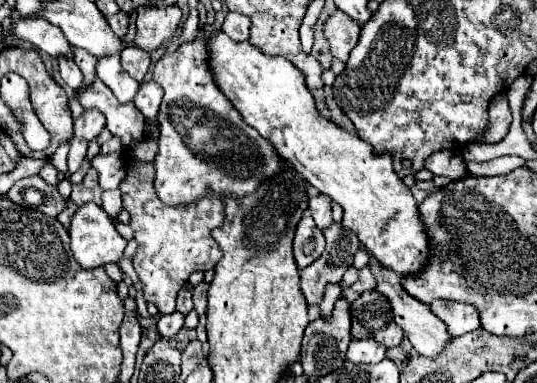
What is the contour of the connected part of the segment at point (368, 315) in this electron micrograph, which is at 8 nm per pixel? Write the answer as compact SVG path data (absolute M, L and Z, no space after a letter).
M377 290L363 292L351 304L351 336L355 340L373 338L387 348L399 346L403 330L395 324L387 298Z

